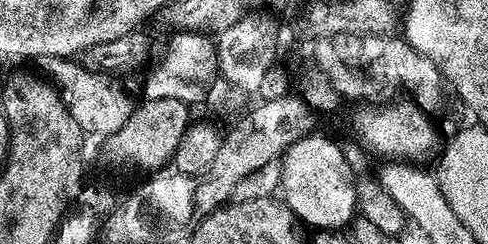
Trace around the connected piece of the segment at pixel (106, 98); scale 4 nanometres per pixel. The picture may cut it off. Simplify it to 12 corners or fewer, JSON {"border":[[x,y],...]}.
{"border":[[43,57],[83,134],[109,139],[134,113],[117,76]]}

